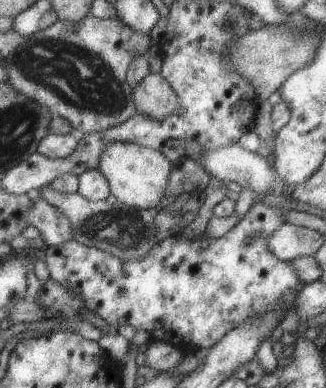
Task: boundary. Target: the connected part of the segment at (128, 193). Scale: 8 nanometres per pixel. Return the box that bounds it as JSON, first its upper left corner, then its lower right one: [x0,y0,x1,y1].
[97,141,176,209]

